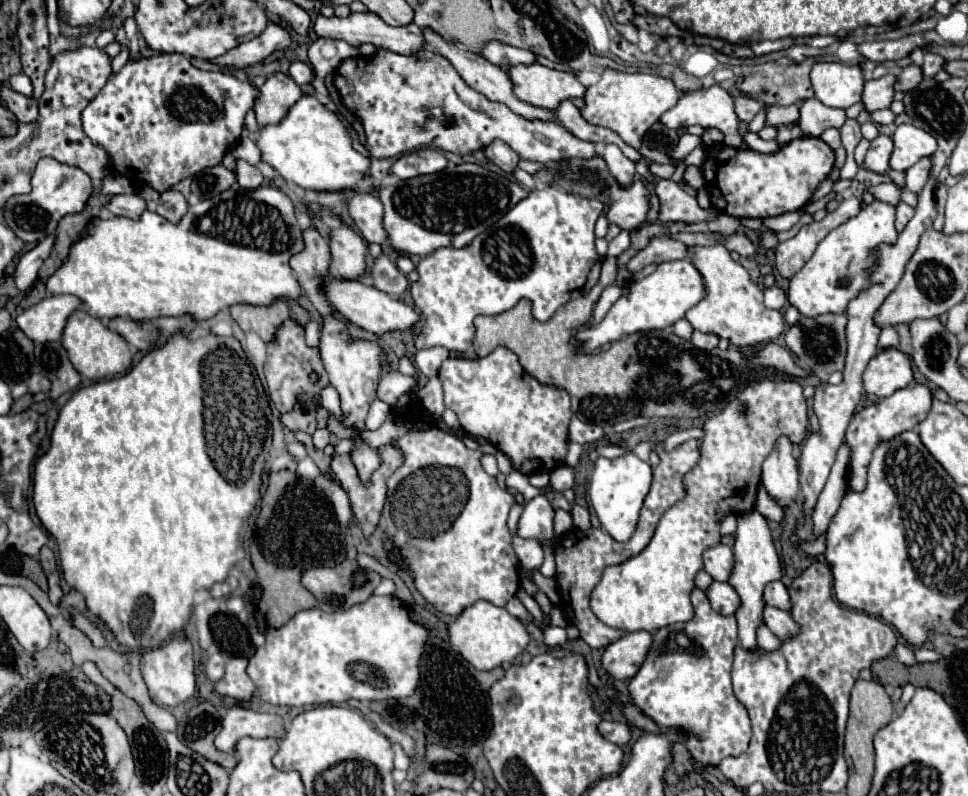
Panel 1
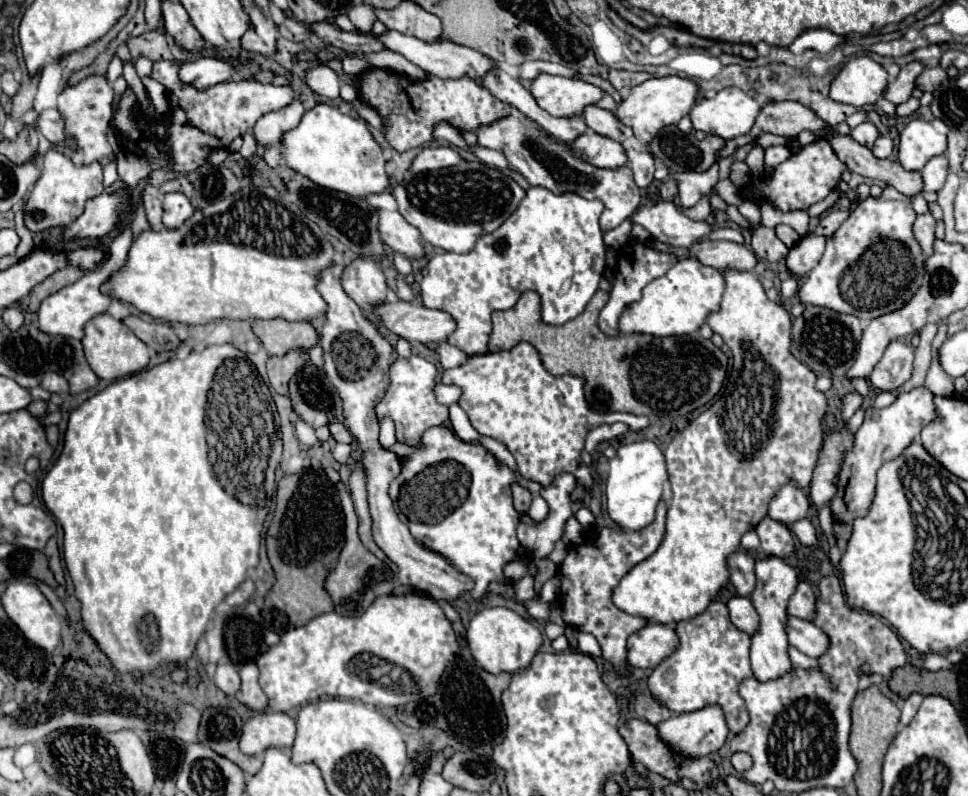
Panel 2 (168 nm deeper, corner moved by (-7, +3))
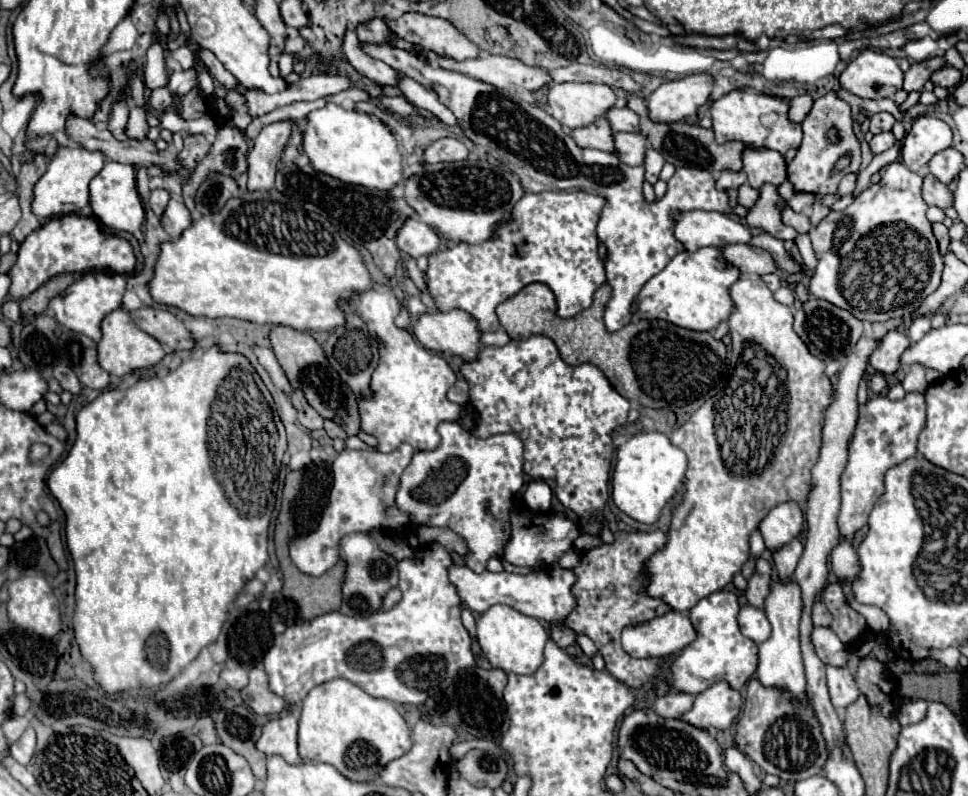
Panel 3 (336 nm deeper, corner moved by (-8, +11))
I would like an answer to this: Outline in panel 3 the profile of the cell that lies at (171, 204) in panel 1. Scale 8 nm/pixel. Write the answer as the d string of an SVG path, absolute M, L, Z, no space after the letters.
M175 199L169 201L165 213L161 215L161 225L173 239L177 239L191 225L191 215L183 205L183 201L175 201Z

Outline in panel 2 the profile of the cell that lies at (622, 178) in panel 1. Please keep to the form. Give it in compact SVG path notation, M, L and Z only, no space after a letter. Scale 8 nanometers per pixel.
M626 149L628 157L628 167L634 173L634 181L638 187L646 189L654 181L654 159L648 151L636 151L636 149Z

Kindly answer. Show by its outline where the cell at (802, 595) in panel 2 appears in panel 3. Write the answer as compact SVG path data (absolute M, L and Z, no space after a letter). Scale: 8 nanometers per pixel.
M817 599L813 605L815 627L829 627L829 621L833 621L833 617L829 617L829 609L825 609L825 603L821 599Z

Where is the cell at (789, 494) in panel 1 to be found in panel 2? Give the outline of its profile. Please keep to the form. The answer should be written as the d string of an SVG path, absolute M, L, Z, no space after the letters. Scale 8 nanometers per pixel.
M786 481L770 501L768 515L784 525L790 525L792 521L798 521L808 515L810 501L804 489L796 485L796 481Z

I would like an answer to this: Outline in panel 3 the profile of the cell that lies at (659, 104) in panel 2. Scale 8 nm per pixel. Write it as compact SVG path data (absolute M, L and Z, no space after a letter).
M709 73L689 75L663 83L647 97L649 117L659 123L675 123L695 115L713 93L713 77Z

